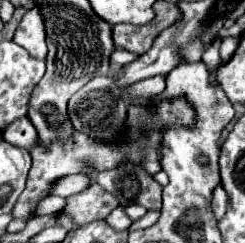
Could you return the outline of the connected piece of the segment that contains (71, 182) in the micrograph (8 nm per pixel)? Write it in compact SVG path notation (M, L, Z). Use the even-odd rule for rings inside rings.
M67 175L57 181L53 193L61 197L69 197L69 195L81 193L83 189L87 189L87 185L91 185L91 179L87 175Z

